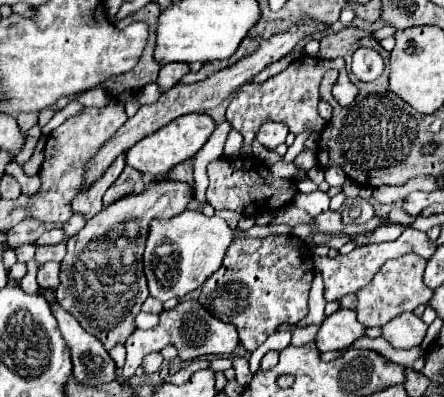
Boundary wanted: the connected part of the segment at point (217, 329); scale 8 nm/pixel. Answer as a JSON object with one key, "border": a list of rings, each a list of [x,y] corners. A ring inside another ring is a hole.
{"border":[[[181,299],[175,305],[175,309],[159,313],[157,327],[147,329],[147,331],[135,331],[125,341],[127,361],[125,361],[123,371],[119,371],[119,381],[135,375],[135,369],[141,365],[141,361],[147,353],[161,351],[167,345],[173,345],[177,349],[181,361],[191,361],[191,359],[203,357],[203,355],[229,355],[229,353],[233,353],[235,347],[239,345],[239,335],[237,335],[237,327],[223,323],[217,317],[209,315],[209,311],[205,311],[205,307],[201,307],[199,299]]]}

